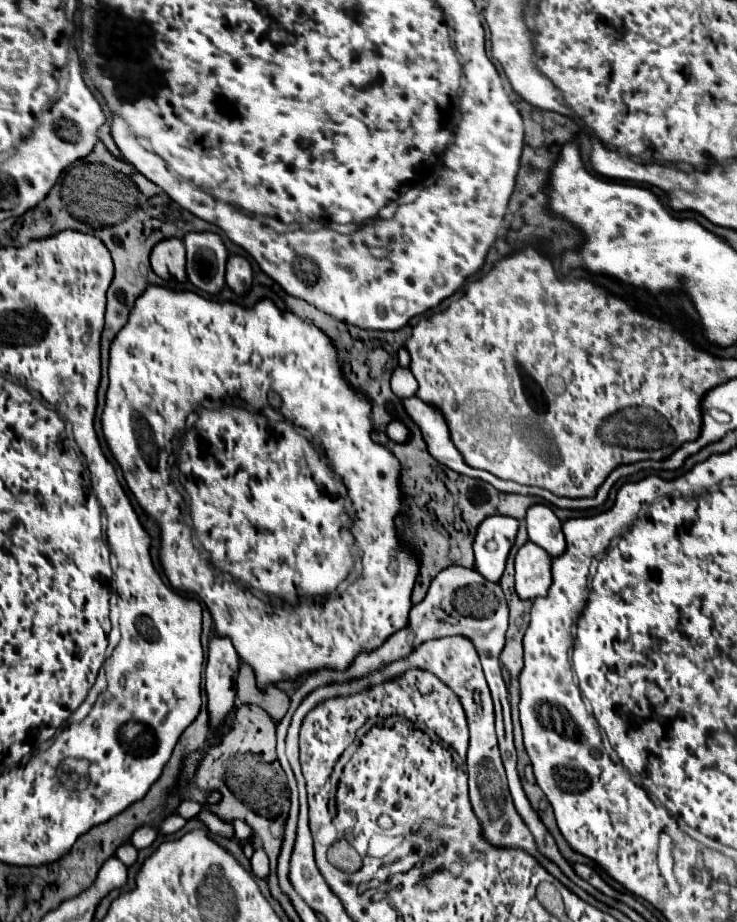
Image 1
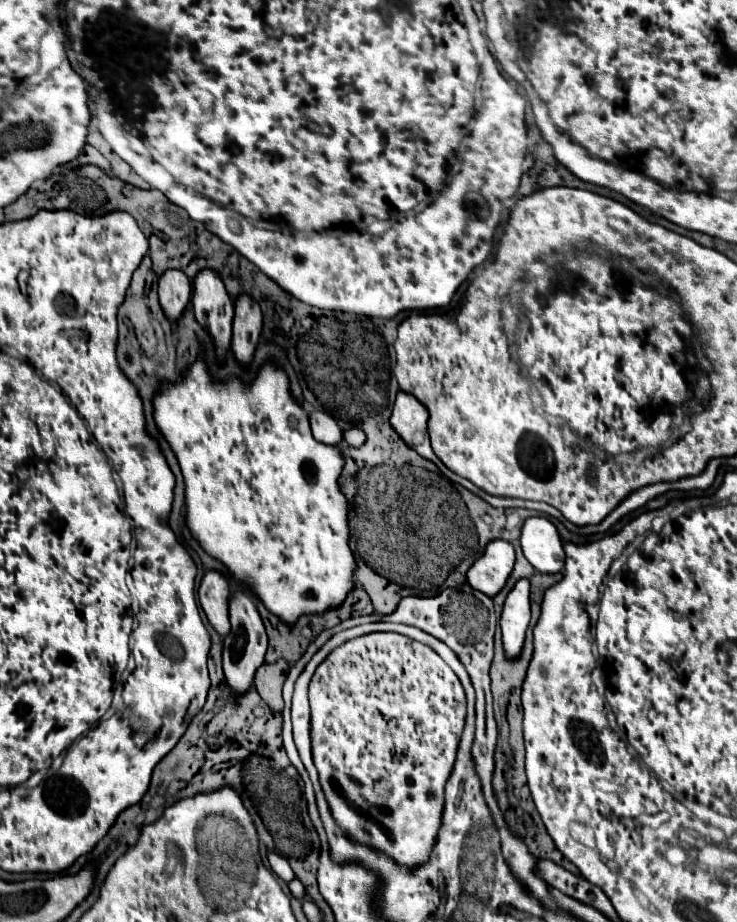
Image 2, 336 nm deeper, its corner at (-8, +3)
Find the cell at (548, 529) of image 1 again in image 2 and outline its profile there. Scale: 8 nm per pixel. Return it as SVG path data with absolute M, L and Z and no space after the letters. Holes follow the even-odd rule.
M531 517L525 521L521 549L539 573L559 573L565 565L563 541L555 525L545 517Z

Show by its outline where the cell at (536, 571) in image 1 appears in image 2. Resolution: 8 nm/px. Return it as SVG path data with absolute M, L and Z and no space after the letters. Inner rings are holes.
M529 579L519 581L513 591L507 595L503 613L499 619L501 633L503 633L503 649L505 657L515 661L523 651L525 631L529 627L531 611L529 611Z

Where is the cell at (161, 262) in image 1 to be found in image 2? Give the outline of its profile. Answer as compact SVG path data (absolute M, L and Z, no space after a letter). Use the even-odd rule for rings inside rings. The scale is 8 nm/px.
M169 269L159 279L159 305L171 323L183 315L191 299L191 283L183 277L183 271Z

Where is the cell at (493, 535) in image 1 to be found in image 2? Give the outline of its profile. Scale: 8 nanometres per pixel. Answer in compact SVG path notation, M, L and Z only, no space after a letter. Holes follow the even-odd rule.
M491 541L483 553L467 571L467 583L475 589L485 593L487 597L495 597L503 587L507 577L511 575L515 563L513 545L507 541Z

